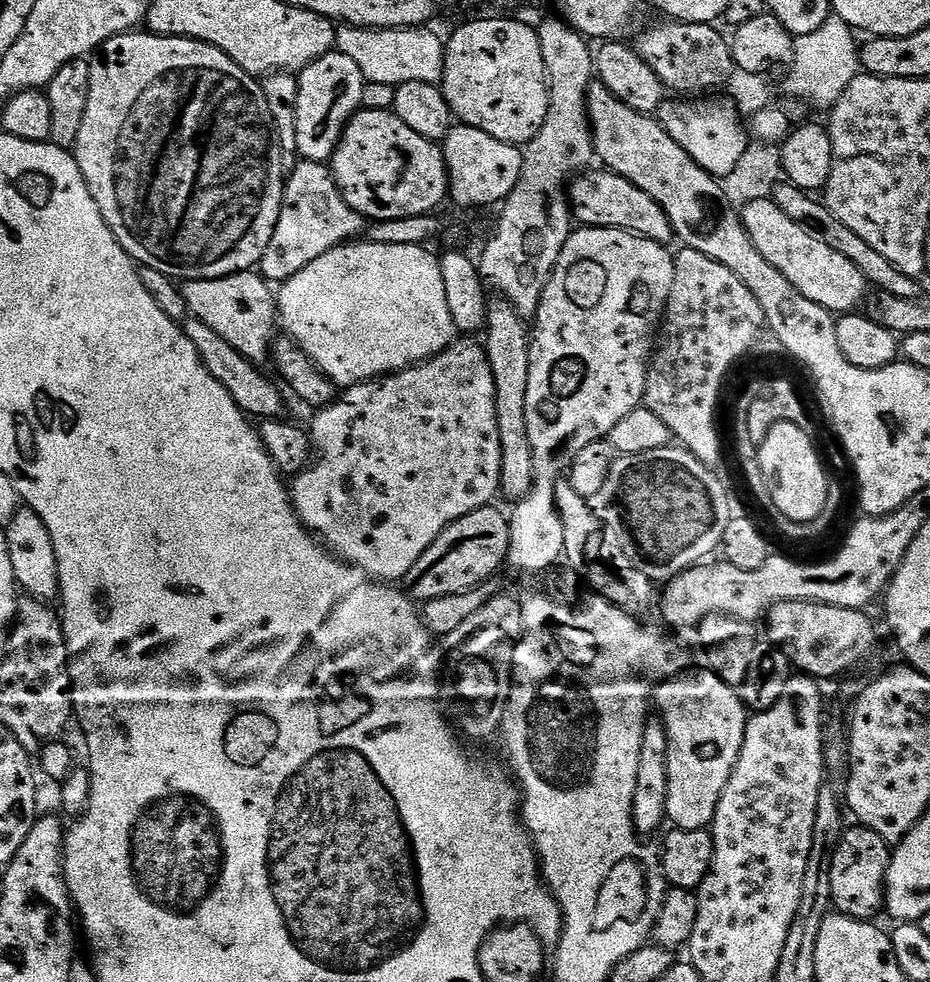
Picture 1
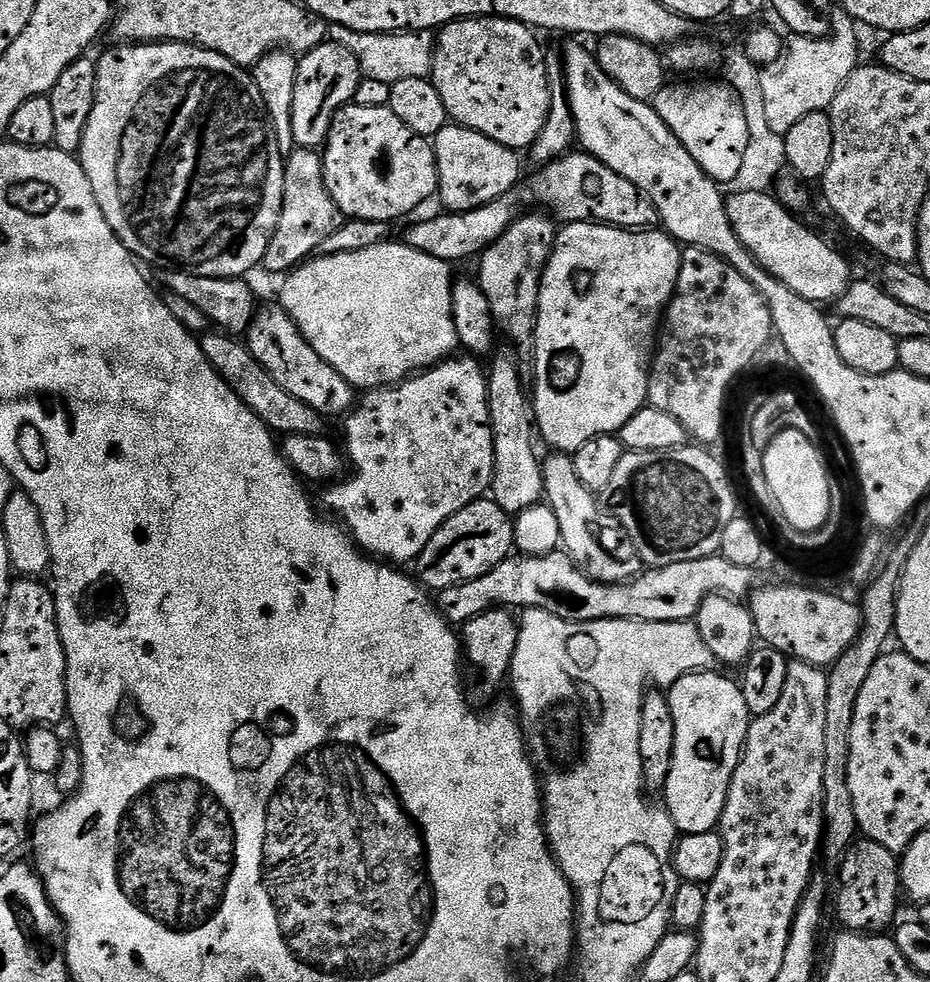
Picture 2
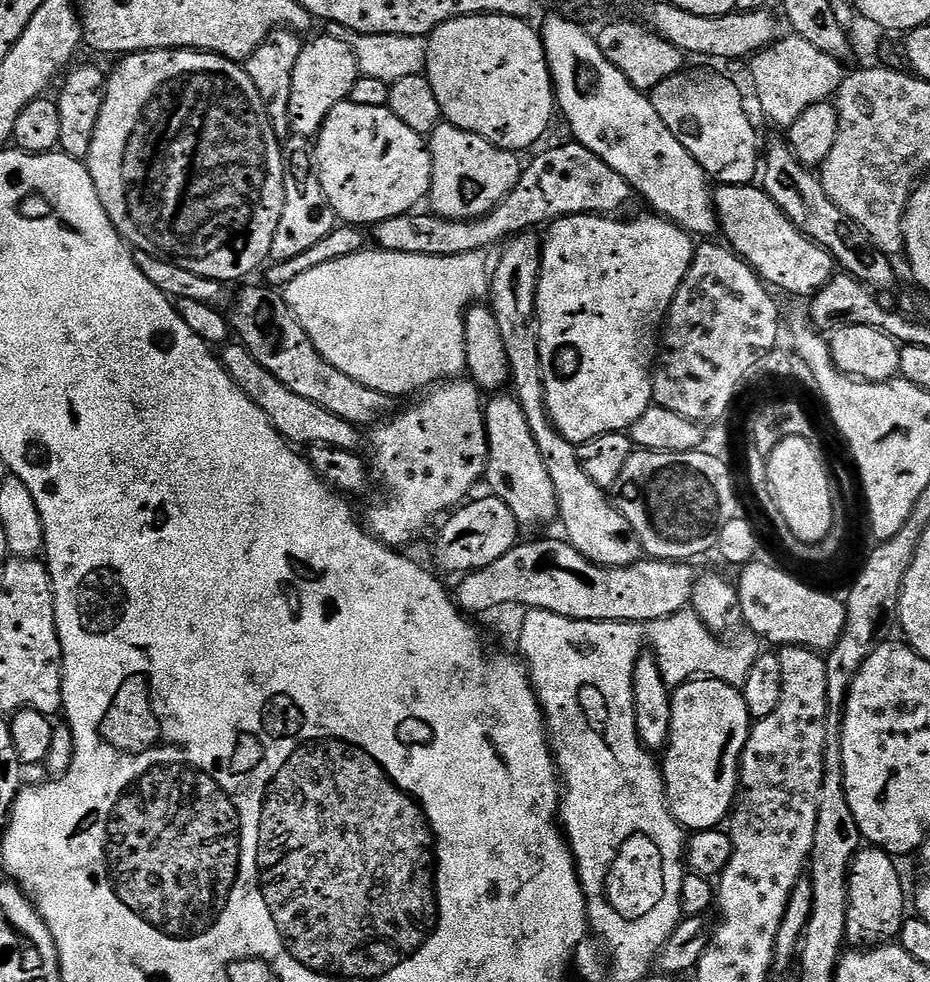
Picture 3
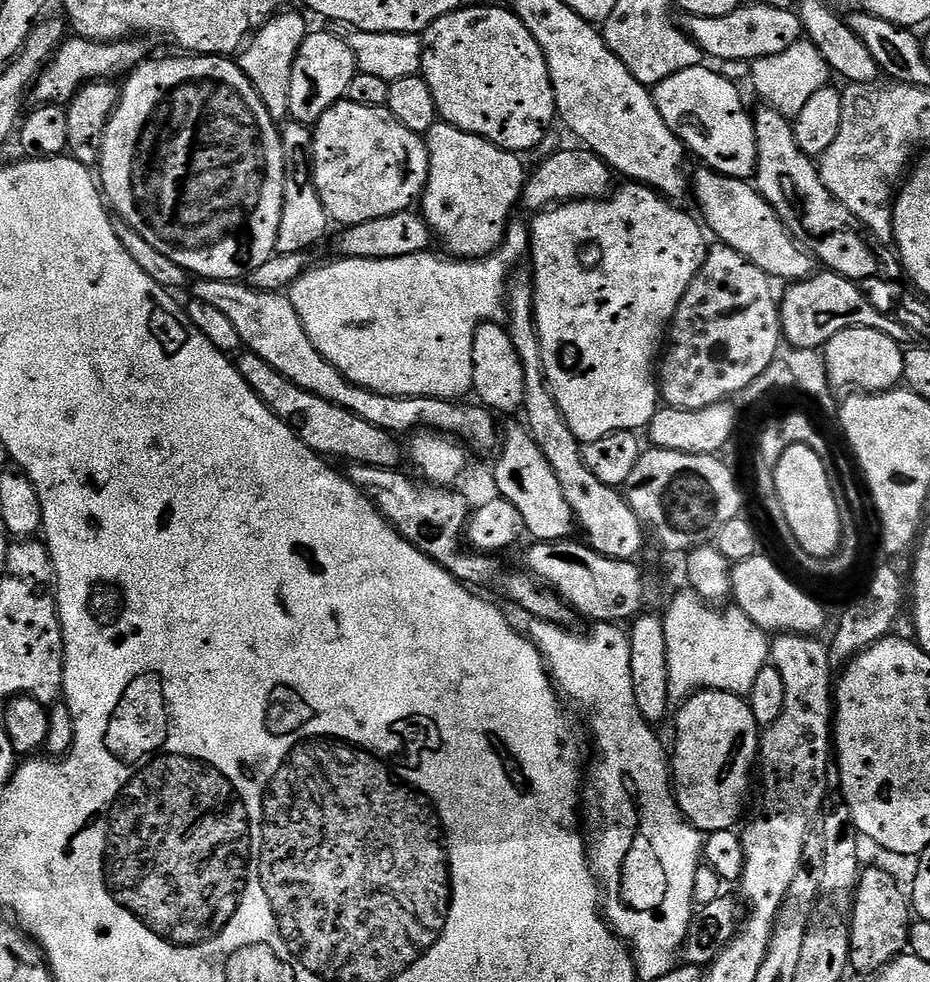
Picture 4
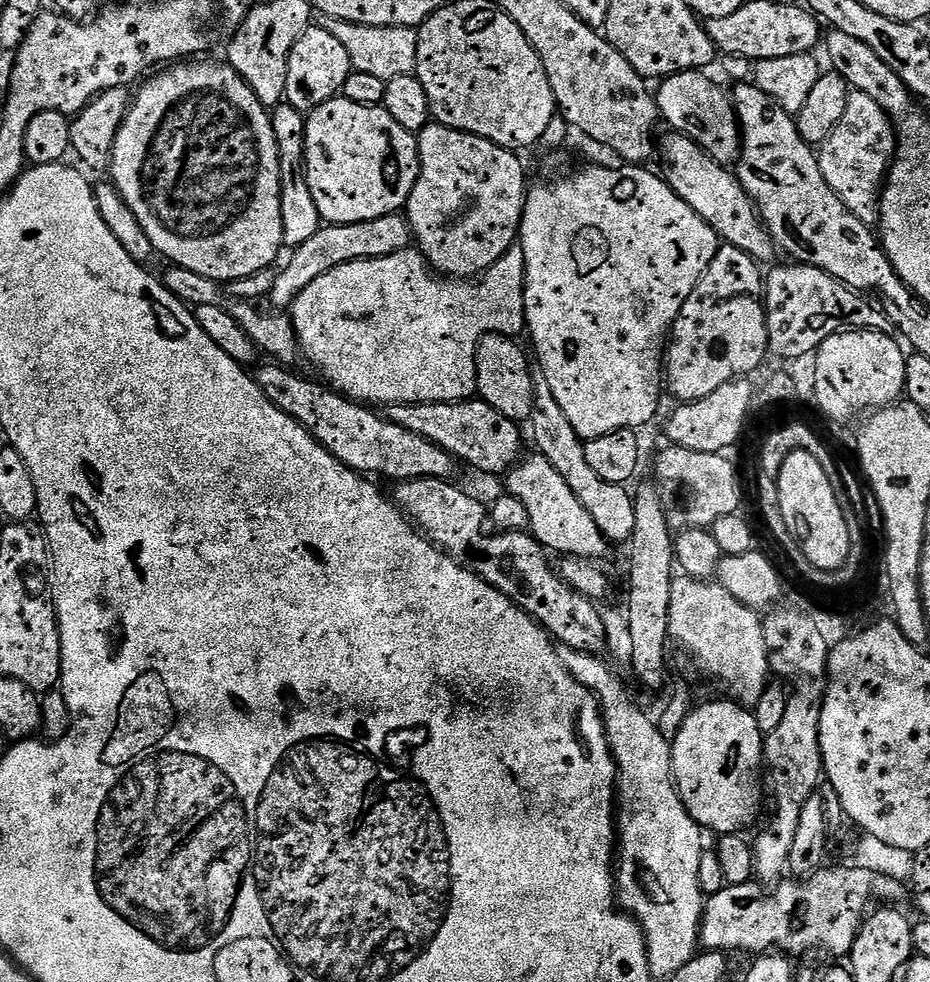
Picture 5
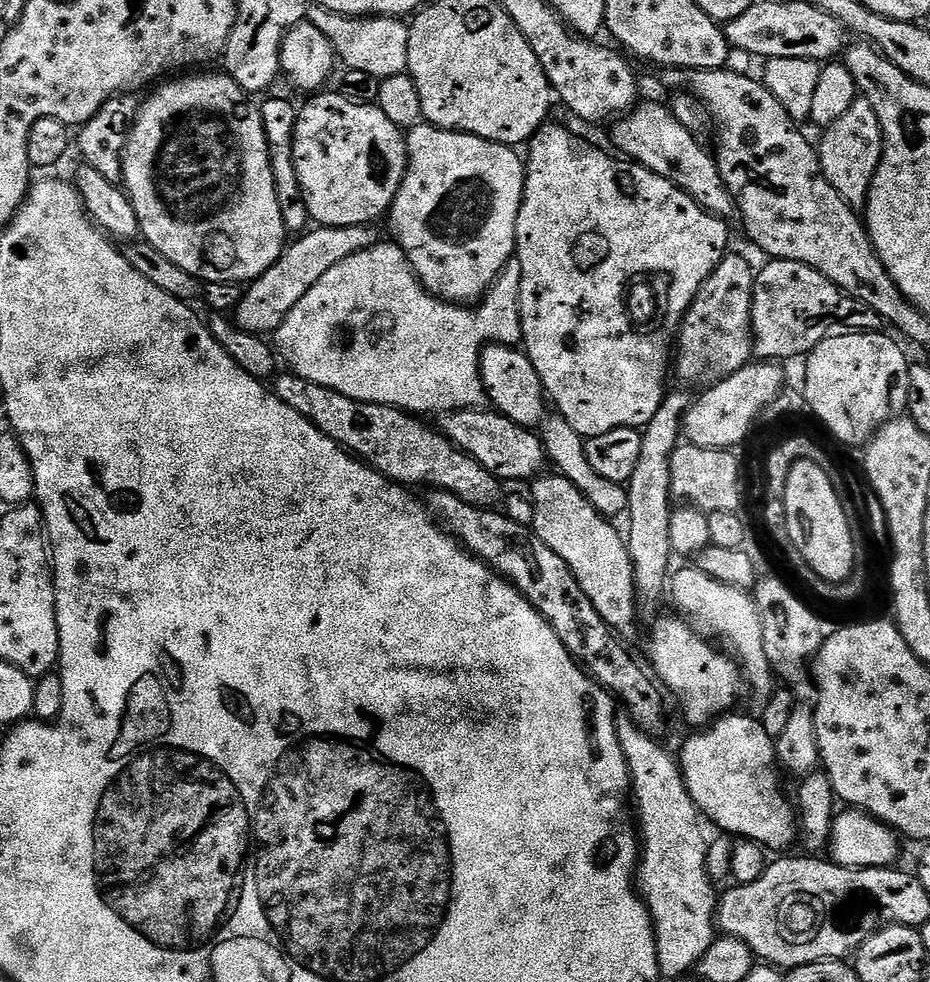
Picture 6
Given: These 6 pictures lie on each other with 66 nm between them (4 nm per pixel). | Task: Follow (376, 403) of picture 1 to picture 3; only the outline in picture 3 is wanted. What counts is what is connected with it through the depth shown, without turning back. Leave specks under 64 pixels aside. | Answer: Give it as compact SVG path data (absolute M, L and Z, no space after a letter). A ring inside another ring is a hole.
M457 378L454 380L445 380L427 389L427 391L417 399L421 399L417 404L412 404L409 408L401 407L395 414L381 420L379 424L371 429L373 452L372 460L370 456L370 464L374 469L375 475L378 477L379 483L380 480L384 483L384 490L388 494L388 500L382 501L381 504L374 505L373 508L369 510L366 527L377 540L388 545L389 548L395 548L397 550L407 549L407 544L414 543L415 540L427 530L430 520L434 519L435 516L441 515L440 517L443 517L449 510L463 505L465 501L473 495L472 487L474 487L479 480L481 483L481 481L485 479L488 466L488 435L486 434L486 426L484 425L485 401L483 399L480 400L480 396L482 397L481 389L477 388L471 379Z

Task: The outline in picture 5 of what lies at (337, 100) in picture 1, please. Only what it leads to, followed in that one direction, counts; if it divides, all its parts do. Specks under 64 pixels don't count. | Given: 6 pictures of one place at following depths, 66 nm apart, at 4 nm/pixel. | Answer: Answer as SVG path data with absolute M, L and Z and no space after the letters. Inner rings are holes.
M310 27L306 34L302 34L302 38L298 38L298 42L294 42L294 50L290 50L284 100L294 106L294 110L310 113L328 100L337 99L341 95L346 78L352 72L350 54L346 54L342 42L338 42L334 34L326 34L322 27Z

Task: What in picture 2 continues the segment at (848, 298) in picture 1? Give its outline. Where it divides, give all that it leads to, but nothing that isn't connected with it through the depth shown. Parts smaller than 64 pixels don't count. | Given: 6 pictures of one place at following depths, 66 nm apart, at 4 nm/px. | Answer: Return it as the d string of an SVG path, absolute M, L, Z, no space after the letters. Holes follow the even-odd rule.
M771 191L760 193L734 193L729 195L726 199L726 214L730 214L730 226L734 226L734 234L738 234L738 238L742 242L742 246L746 246L746 250L750 250L750 254L753 256L753 258L756 259L757 262L761 264L761 266L763 266L768 273L770 273L770 275L781 280L781 282L783 282L783 284L786 286L790 286L790 290L794 290L794 294L802 294L802 298L811 300L814 304L824 306L827 305L827 300L829 300L829 302L835 302L839 300L845 292L847 292L848 285L854 276L854 273L848 269L847 258L844 257L842 253L835 252L835 250L832 249L831 246L828 245L818 233L811 232L811 230L808 229L802 221L800 221L800 218L797 218L795 215L793 215L793 213L789 212L783 204L780 203L779 199L777 199L777 197L773 195Z

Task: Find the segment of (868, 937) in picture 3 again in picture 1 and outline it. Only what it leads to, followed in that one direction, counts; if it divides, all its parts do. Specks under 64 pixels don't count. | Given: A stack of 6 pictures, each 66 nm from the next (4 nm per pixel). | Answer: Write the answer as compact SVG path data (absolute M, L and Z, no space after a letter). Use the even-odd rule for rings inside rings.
M863 826L849 827L840 837L838 846L832 850L830 862L830 887L832 906L839 915L869 922L885 911L884 883L892 861L892 848L874 830Z

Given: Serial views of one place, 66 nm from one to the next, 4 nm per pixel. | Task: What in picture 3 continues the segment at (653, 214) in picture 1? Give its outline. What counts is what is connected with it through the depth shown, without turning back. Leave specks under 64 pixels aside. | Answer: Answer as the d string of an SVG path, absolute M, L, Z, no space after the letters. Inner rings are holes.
M575 142L567 143L560 144L557 148L548 148L545 152L537 151L535 153L537 156L529 164L527 161L523 165L520 180L514 186L514 190L510 190L510 194L506 194L506 198L502 198L500 205L487 216L480 216L477 220L451 220L428 210L413 210L398 218L386 218L375 224L370 232L371 239L372 236L376 239L375 247L386 252L422 254L423 256L470 254L492 250L492 247L495 249L520 232L539 229L539 224L551 225L552 221L560 220L563 216L612 216L623 213L620 211L634 200L634 193L626 182L626 178L622 178L618 170L610 170L610 166L606 166L606 162L598 158L598 154L586 150L586 146Z

